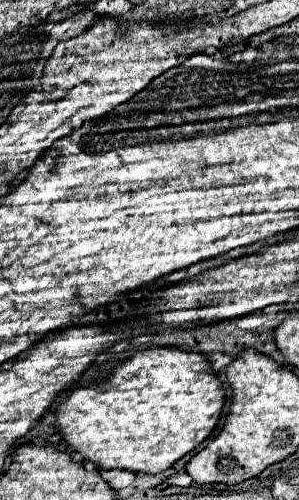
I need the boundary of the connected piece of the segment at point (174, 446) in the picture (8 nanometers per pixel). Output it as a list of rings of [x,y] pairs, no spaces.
[[[154,347],[134,353],[130,359],[118,363],[108,379],[74,387],[68,391],[56,409],[56,429],[70,451],[80,453],[98,469],[126,469],[134,473],[162,473],[182,455],[202,443],[216,427],[224,405],[224,387],[218,375],[210,369],[202,353],[180,351],[172,347]]]

